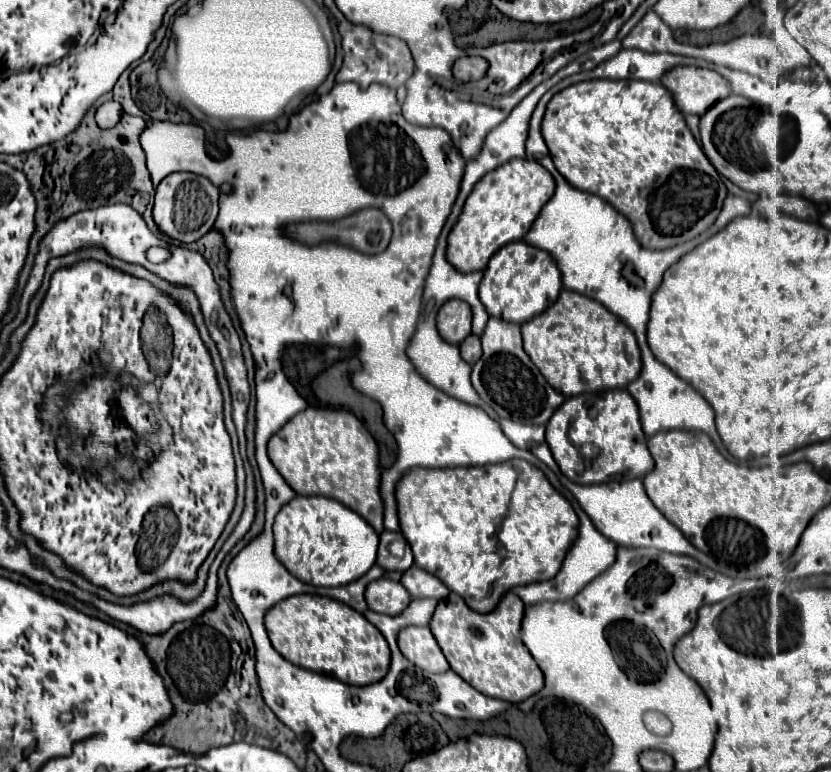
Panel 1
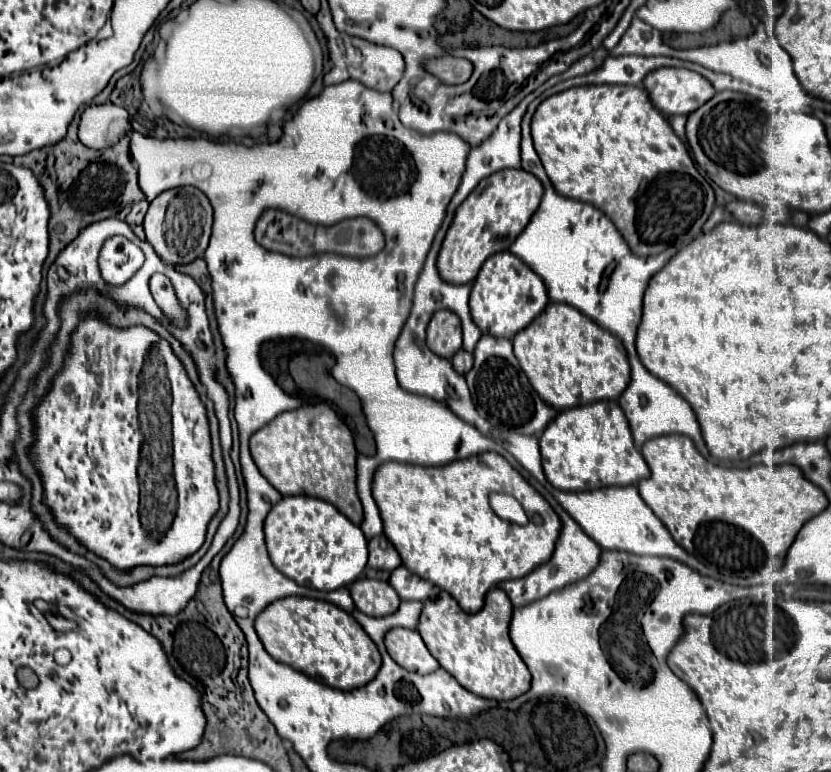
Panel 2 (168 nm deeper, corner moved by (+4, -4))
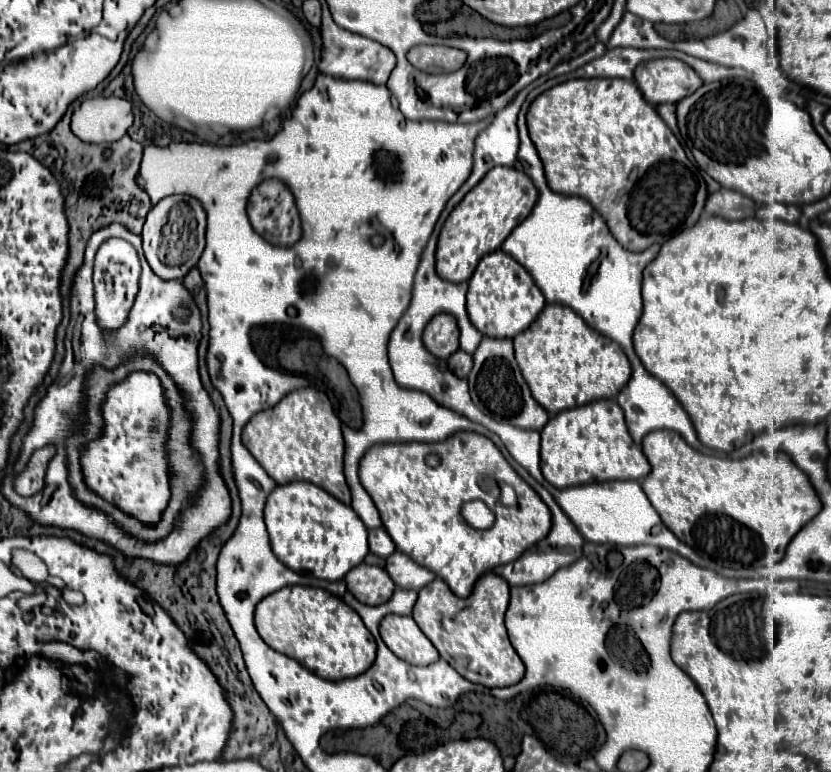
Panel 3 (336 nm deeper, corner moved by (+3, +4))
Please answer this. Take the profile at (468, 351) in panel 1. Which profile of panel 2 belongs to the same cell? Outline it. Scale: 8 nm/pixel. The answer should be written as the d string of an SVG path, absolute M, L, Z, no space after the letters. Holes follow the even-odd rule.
M460 349L460 351L452 357L452 365L454 365L454 369L456 369L460 375L466 375L468 369L472 369L472 363L474 363L474 355L468 353L468 351L464 351L464 349Z

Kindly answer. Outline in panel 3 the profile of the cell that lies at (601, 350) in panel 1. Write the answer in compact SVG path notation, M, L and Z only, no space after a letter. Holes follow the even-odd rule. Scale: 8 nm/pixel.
M547 303L539 317L513 339L515 359L533 399L555 415L599 399L615 399L631 377L631 365L621 347L589 329L573 309Z

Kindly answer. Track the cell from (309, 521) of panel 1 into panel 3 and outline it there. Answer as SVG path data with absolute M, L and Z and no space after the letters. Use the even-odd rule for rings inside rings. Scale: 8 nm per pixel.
M309 481L277 485L267 497L265 525L271 537L273 553L293 571L311 571L317 579L339 581L363 563L369 553L367 527L359 515Z

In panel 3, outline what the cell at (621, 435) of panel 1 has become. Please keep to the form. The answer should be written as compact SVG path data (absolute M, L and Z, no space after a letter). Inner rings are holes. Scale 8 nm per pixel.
M613 399L567 409L553 415L541 429L541 471L553 487L573 487L611 479L637 479L649 475L651 465L633 443L621 407Z

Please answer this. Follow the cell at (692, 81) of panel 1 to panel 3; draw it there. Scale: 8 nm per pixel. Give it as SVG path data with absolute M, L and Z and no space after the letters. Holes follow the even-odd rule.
M667 57L639 63L635 69L635 83L651 105L677 103L685 93L693 93L703 85L689 65Z

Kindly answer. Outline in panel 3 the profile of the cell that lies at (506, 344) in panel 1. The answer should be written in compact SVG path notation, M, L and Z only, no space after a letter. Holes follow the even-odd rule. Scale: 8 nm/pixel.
M483 337L479 349L473 355L473 369L469 373L469 391L473 403L487 417L495 421L509 423L521 429L535 429L535 431L539 431L549 421L549 413L531 397L531 391L515 361L513 343L509 339Z

